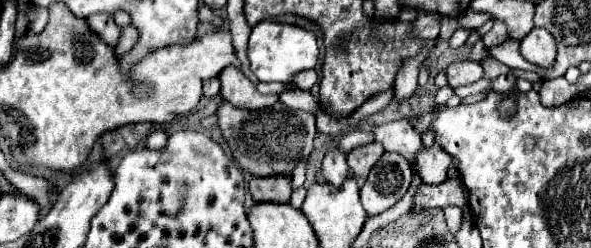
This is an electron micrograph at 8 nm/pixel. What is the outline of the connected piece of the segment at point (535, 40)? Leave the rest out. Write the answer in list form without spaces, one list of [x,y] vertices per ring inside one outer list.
[[[531,31],[521,39],[521,55],[539,67],[551,67],[557,55],[555,39],[549,31]]]

